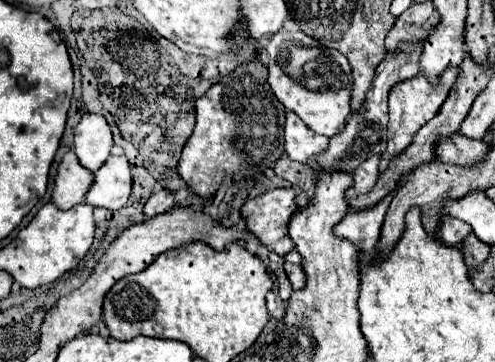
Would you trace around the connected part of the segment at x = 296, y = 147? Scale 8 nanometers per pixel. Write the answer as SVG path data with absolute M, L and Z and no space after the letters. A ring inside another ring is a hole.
M292 111L286 113L284 141L286 141L284 149L286 149L288 157L294 159L294 161L302 161L302 163L312 161L330 143L328 137L310 131L310 127L306 127L304 121L296 113L292 113Z

